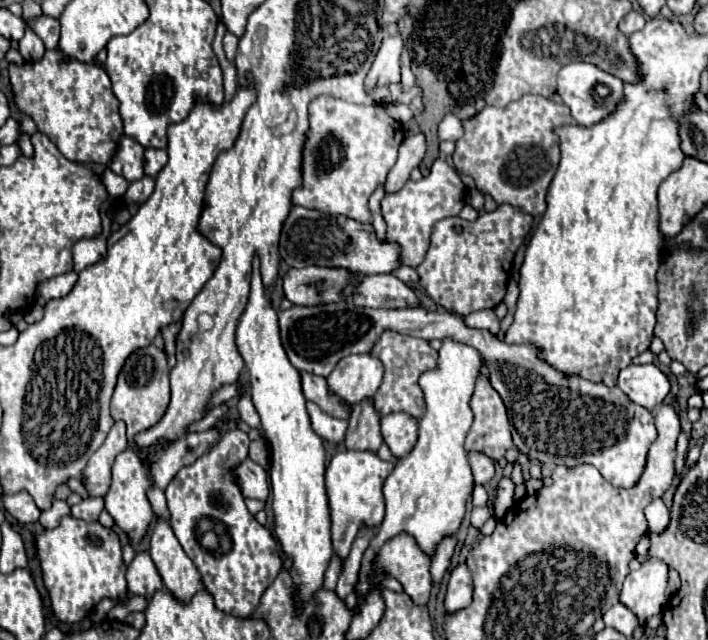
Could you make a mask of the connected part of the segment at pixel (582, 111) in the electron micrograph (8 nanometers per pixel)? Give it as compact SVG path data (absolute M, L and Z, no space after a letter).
M576 62L560 68L558 94L570 108L572 118L578 126L594 126L596 122L600 122L600 118L606 118L608 114L612 114L612 110L616 110L616 106L620 106L620 98L624 98L624 82L608 72L602 72L594 64Z

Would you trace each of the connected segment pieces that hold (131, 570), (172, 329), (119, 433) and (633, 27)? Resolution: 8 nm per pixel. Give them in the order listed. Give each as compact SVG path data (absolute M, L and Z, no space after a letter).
M142 552L138 554L126 572L128 582L128 594L130 596L144 596L146 602L152 600L152 594L162 588L162 578L150 558L150 554Z
M172 324L168 328L162 330L162 336L166 340L166 356L168 356L168 366L174 366L174 342L176 342L176 334L180 330L180 324Z
M116 422L108 432L106 442L92 454L84 470L86 490L90 497L104 497L110 486L110 468L116 456L128 446L124 422Z
M632 10L632 12L628 12L628 14L624 16L624 20L620 22L620 30L622 30L626 36L630 36L632 32L642 30L644 24L646 24L644 14L642 14L640 10Z

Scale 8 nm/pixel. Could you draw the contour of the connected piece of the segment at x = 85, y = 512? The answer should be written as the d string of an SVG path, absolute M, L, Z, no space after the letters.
M88 498L88 500L82 500L80 504L72 506L72 516L78 520L84 520L84 522L96 522L102 510L104 510L102 498Z

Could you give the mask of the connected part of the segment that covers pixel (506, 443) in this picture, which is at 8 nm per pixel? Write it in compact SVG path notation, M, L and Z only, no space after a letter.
M484 374L476 380L476 390L470 400L474 412L472 436L466 436L466 452L482 452L492 460L500 460L512 448L510 422L506 406Z

